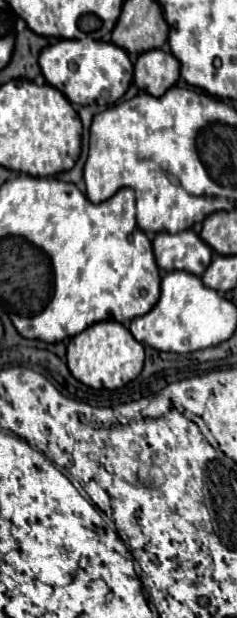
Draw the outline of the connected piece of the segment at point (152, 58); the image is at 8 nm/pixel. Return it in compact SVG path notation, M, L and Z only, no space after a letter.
M149 50L135 62L135 84L141 92L161 96L179 80L179 60L171 52Z

